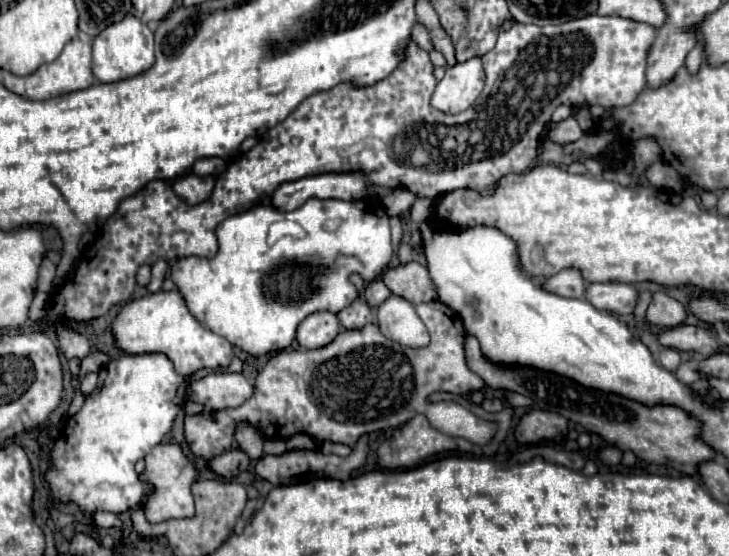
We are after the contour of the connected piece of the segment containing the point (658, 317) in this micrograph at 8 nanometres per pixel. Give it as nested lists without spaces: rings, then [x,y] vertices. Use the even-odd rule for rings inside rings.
[[[658,291],[652,295],[650,307],[646,311],[648,323],[654,327],[660,327],[660,329],[670,329],[670,327],[682,325],[686,315],[688,315],[686,305],[682,305],[674,297],[666,295],[664,291]]]

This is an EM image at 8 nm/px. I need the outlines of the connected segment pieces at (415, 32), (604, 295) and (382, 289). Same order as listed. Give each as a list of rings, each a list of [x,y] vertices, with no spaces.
[[[416,23],[416,25],[412,27],[412,39],[414,39],[424,51],[432,51],[432,49],[434,49],[434,43],[432,43],[430,31],[428,31],[422,23]]]
[[[590,283],[586,287],[586,299],[596,309],[612,311],[618,315],[630,315],[638,301],[638,289],[628,283]]]
[[[378,277],[374,281],[370,281],[364,289],[364,299],[368,301],[370,307],[378,307],[382,301],[386,301],[390,297],[390,291],[388,287],[384,285],[384,281]]]

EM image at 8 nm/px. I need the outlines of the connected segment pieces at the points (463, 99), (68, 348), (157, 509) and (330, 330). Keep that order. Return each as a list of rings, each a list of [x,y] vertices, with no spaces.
[[[478,57],[456,63],[454,67],[446,69],[444,79],[436,85],[432,95],[432,107],[442,113],[462,113],[478,99],[484,87],[484,69]]]
[[[58,327],[56,329],[58,333],[58,341],[60,341],[60,349],[64,351],[64,355],[70,359],[70,357],[78,357],[78,359],[84,359],[90,355],[90,343],[86,337],[82,337],[80,333],[74,333],[72,329],[68,327]]]
[[[160,443],[146,455],[146,473],[140,477],[142,481],[150,481],[156,491],[144,503],[144,513],[148,523],[156,525],[168,519],[192,517],[194,515],[194,495],[190,495],[190,487],[198,481],[198,467],[184,457],[184,451],[178,443]]]
[[[318,311],[308,315],[296,331],[296,341],[304,349],[318,349],[326,343],[332,343],[338,333],[342,331],[342,325],[338,323],[338,317],[330,311]]]

